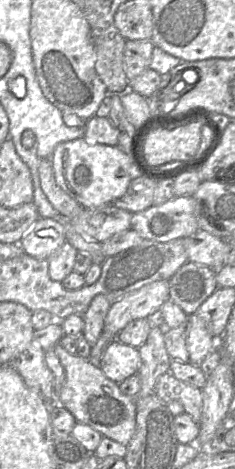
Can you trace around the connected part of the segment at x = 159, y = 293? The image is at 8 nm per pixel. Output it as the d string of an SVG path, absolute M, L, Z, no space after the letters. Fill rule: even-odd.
M159 280L145 285L144 287L126 294L124 297L113 303L104 319L103 335L114 335L135 319L157 316L165 301L169 300L169 280Z

